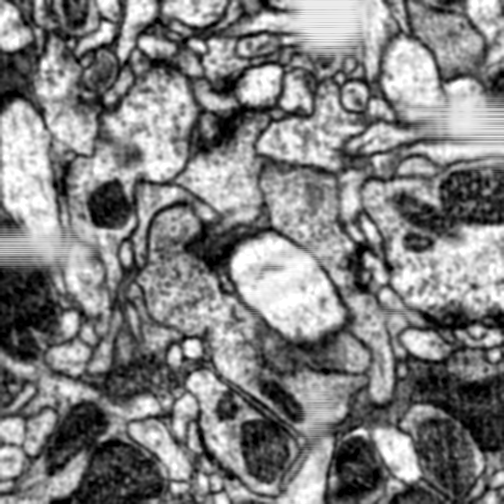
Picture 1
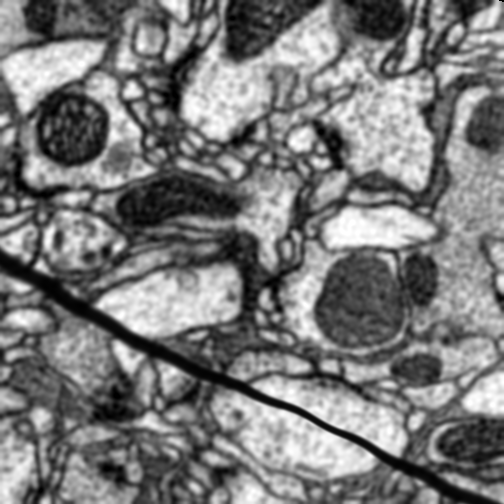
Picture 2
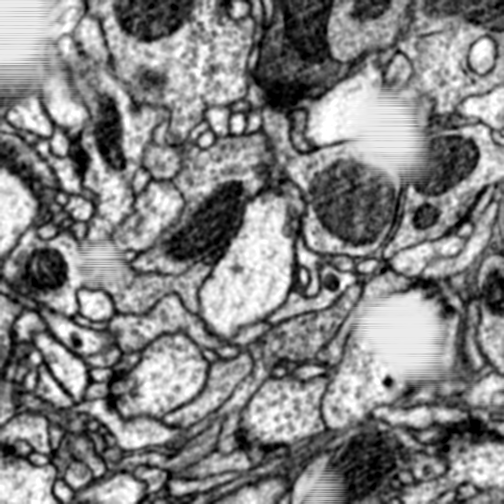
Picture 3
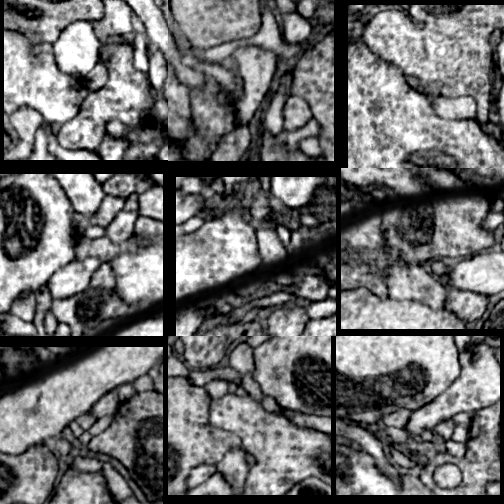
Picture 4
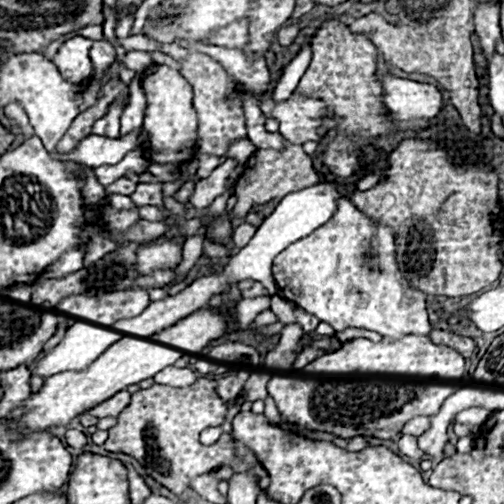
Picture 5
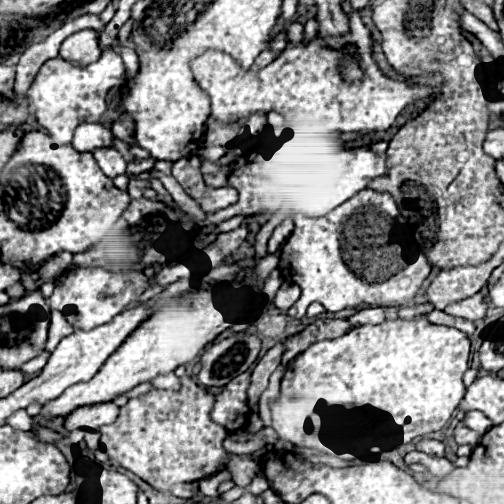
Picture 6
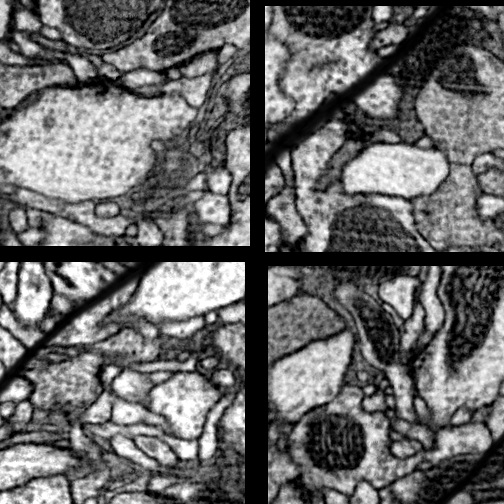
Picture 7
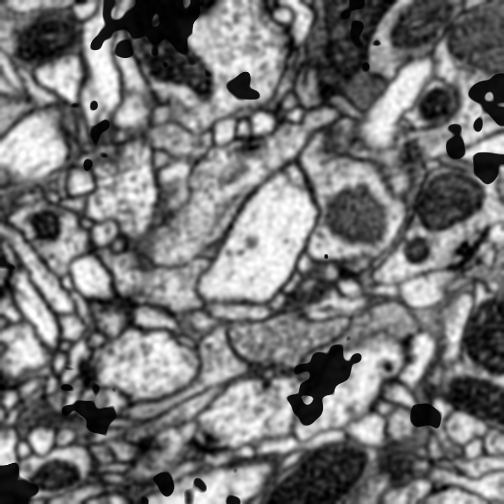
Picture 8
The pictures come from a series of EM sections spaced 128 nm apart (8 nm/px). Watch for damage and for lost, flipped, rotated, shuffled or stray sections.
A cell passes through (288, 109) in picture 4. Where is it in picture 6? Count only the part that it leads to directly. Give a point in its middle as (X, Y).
(305, 86)

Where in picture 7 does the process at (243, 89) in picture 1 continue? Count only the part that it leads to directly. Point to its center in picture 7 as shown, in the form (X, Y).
(365, 501)

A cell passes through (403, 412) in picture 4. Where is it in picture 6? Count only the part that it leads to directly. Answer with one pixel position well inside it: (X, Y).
(434, 448)

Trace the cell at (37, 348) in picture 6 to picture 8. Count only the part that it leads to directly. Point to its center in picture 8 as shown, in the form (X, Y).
(37, 311)

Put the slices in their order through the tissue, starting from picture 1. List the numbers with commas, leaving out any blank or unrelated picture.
1, 8, 3, 7, 2, 6, 5, 4

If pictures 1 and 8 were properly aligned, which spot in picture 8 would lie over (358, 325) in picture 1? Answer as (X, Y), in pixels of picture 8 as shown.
(302, 134)

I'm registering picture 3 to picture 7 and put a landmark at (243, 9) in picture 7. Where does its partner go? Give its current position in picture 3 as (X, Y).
(481, 143)

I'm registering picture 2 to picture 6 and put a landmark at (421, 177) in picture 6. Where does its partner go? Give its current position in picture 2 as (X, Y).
(431, 259)

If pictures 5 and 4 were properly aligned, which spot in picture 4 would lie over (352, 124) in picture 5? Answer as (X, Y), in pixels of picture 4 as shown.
(370, 134)

